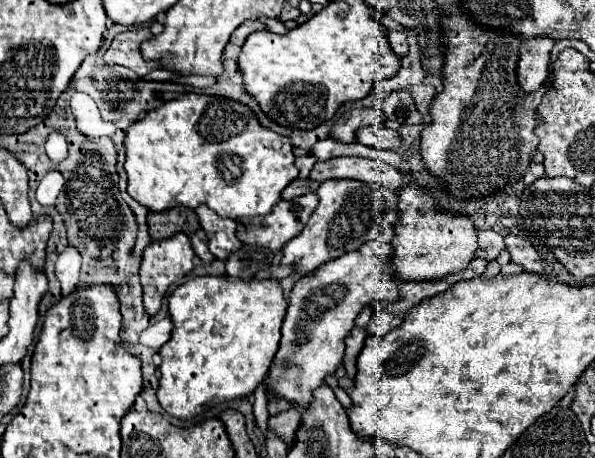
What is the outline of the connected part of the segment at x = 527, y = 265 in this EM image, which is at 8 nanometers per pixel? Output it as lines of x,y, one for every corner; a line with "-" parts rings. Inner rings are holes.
507,235
505,237
505,245
507,245
507,251
511,255
511,263
517,263
527,273
539,273
539,275
543,273
543,265
541,265
539,253
521,235

